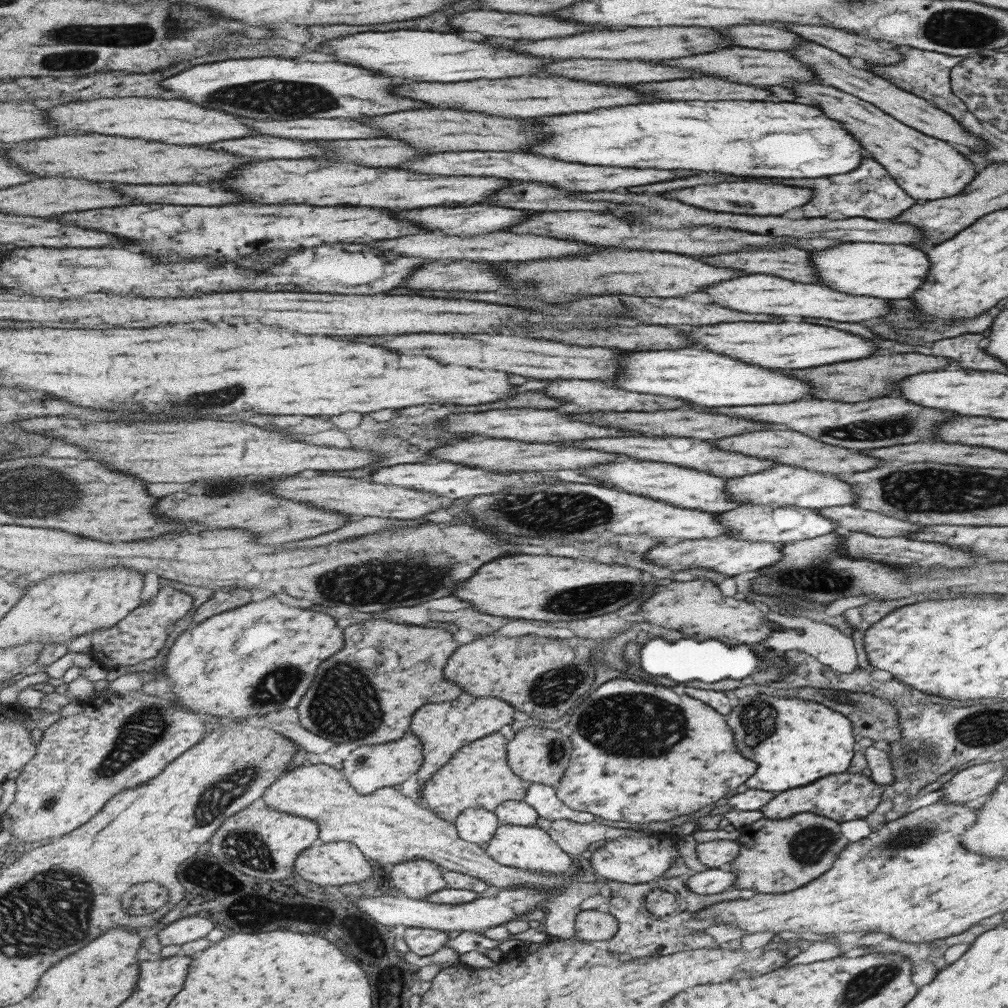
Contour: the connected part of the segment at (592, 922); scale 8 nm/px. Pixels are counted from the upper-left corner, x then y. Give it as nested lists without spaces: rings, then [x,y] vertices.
[[[595,909],[585,910],[577,917],[576,937],[587,941],[609,940],[616,928],[617,921],[609,914]]]

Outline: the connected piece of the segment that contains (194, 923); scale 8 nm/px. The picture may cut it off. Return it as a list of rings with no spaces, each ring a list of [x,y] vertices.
[[[194,915],[169,923],[157,932],[157,937],[162,946],[181,945],[205,938],[213,928],[215,924],[209,918]]]

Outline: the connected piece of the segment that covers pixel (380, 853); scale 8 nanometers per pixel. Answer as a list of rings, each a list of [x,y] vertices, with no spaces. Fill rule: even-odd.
[[[327,761],[312,765],[306,763],[287,771],[266,790],[261,801],[273,810],[314,820],[320,828],[319,842],[353,842],[368,859],[381,865],[413,860],[433,861],[443,869],[463,871],[500,889],[537,888],[557,895],[563,894],[576,882],[573,871],[547,874],[499,864],[479,844],[463,840],[455,822],[443,820],[427,806],[403,796],[399,787],[388,786],[373,794],[361,794],[349,784],[343,769],[333,768]]]

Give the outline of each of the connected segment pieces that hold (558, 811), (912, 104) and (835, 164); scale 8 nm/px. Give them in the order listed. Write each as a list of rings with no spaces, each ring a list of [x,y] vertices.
[[[532,783],[528,788],[526,803],[530,804],[539,816],[550,820],[569,819],[581,824],[589,824],[595,820],[596,814],[573,810],[567,803],[559,798],[557,786]]]
[[[801,41],[796,47],[785,51],[788,51],[795,61],[807,65],[823,84],[869,102],[869,104],[876,106],[879,110],[902,122],[905,126],[918,130],[921,134],[926,134],[945,142],[952,142],[952,144],[962,144],[967,146],[968,149],[976,151],[988,149],[988,144],[986,144],[985,140],[967,132],[952,116],[935,108],[927,100],[893,86],[887,79],[874,75],[871,70],[850,66],[848,58],[834,50],[829,50],[819,43]]]
[[[765,100],[761,102],[653,102],[653,104],[631,104],[631,106],[615,106],[591,110],[591,112],[562,114],[557,116],[539,117],[533,120],[539,128],[539,132],[545,132],[549,140],[529,148],[531,152],[545,154],[555,160],[567,160],[567,162],[581,162],[581,164],[595,164],[595,166],[621,166],[621,168],[657,168],[657,170],[697,170],[697,172],[719,172],[719,174],[731,174],[731,176],[767,176],[767,178],[819,178],[819,176],[833,176],[833,174],[845,174],[853,170],[859,164],[859,158],[865,154],[861,146],[843,132],[843,127],[836,120],[829,120],[820,112],[816,105],[803,105],[793,102],[773,102]]]

